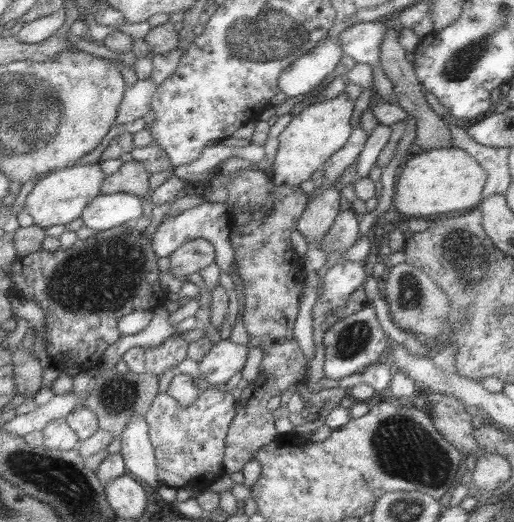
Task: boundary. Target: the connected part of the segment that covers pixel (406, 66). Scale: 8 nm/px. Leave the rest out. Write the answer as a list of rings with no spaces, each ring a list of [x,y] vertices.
[[[389,28],[385,32],[385,38],[380,46],[379,65],[383,70],[383,74],[392,83],[392,90],[395,94],[397,102],[395,106],[402,108],[416,124],[416,137],[412,143],[413,152],[427,151],[435,148],[453,147],[450,130],[447,127],[447,121],[437,115],[427,104],[424,98],[419,82],[415,79],[413,64],[404,51],[398,44],[397,33]]]

